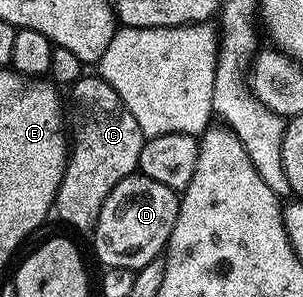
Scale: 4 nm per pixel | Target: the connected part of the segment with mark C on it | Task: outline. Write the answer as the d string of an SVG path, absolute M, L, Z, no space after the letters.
M84 74L77 83L70 85L71 92L71 128L69 127L69 155L65 174L61 178L61 186L55 195L54 215L60 216L71 228L79 232L90 233L94 229L97 218L101 214L101 206L105 206L105 198L113 194L113 186L125 178L136 175L141 158L141 146L144 134L141 126L137 126L137 118L129 114L125 102L98 74Z

